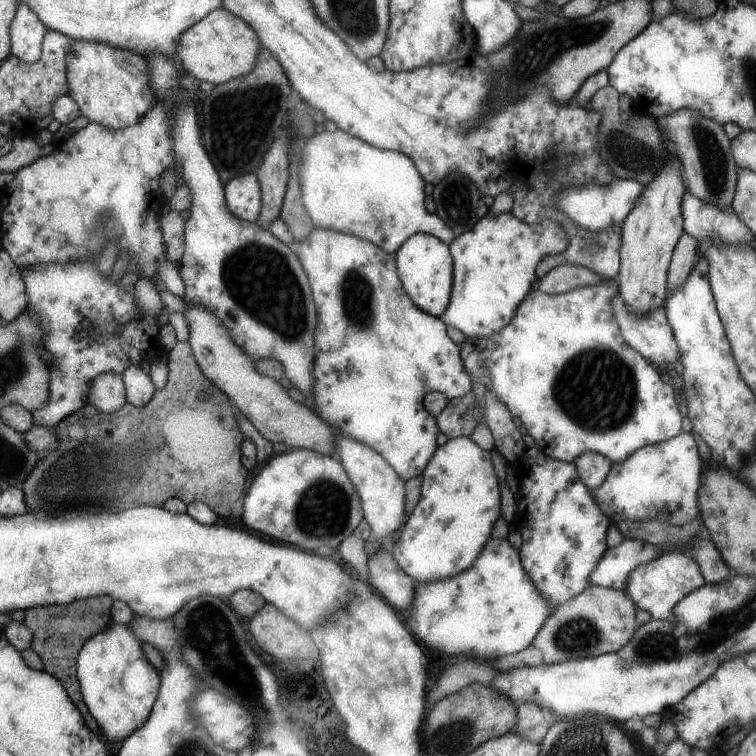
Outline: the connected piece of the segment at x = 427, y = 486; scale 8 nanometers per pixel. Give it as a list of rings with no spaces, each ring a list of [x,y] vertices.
[[[462,436],[439,446],[423,470],[418,504],[391,549],[398,566],[417,583],[452,578],[472,567],[484,551],[500,518],[500,480],[492,459],[472,437]]]

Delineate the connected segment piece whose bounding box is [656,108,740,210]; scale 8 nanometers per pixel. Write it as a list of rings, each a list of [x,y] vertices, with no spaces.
[[[680,108],[664,116],[664,120],[660,118],[656,120],[660,122],[660,128],[674,140],[675,152],[683,166],[682,176],[686,178],[687,190],[702,202],[714,204],[720,210],[731,206],[737,189],[737,173],[740,168],[732,154],[731,138],[726,134],[723,125],[692,108]]]

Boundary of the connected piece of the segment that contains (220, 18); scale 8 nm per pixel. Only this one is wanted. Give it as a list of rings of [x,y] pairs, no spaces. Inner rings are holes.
[[[223,7],[216,8],[180,36],[174,58],[183,70],[201,84],[220,84],[252,72],[261,50],[256,30],[247,21]]]

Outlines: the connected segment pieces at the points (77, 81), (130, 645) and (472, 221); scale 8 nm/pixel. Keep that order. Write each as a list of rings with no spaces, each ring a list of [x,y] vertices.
[[[73,40],[70,48],[72,50],[67,56],[69,95],[78,104],[81,115],[89,122],[96,122],[112,130],[140,122],[140,118],[156,102],[145,57],[101,42]]]
[[[112,622],[108,630],[98,632],[90,640],[87,640],[80,651],[78,680],[80,680],[80,686],[82,686],[82,696],[84,696],[86,706],[90,708],[90,714],[96,718],[98,726],[102,728],[102,732],[108,740],[118,740],[122,743],[122,738],[126,740],[128,736],[138,731],[150,718],[152,704],[158,696],[158,688],[160,688],[158,668],[154,668],[154,664],[148,662],[140,644],[142,643],[134,636],[134,632],[128,626]]]
[[[450,172],[440,184],[434,186],[431,198],[434,198],[436,214],[449,226],[452,232],[460,236],[478,223],[478,204],[481,202],[480,189],[460,172]]]

